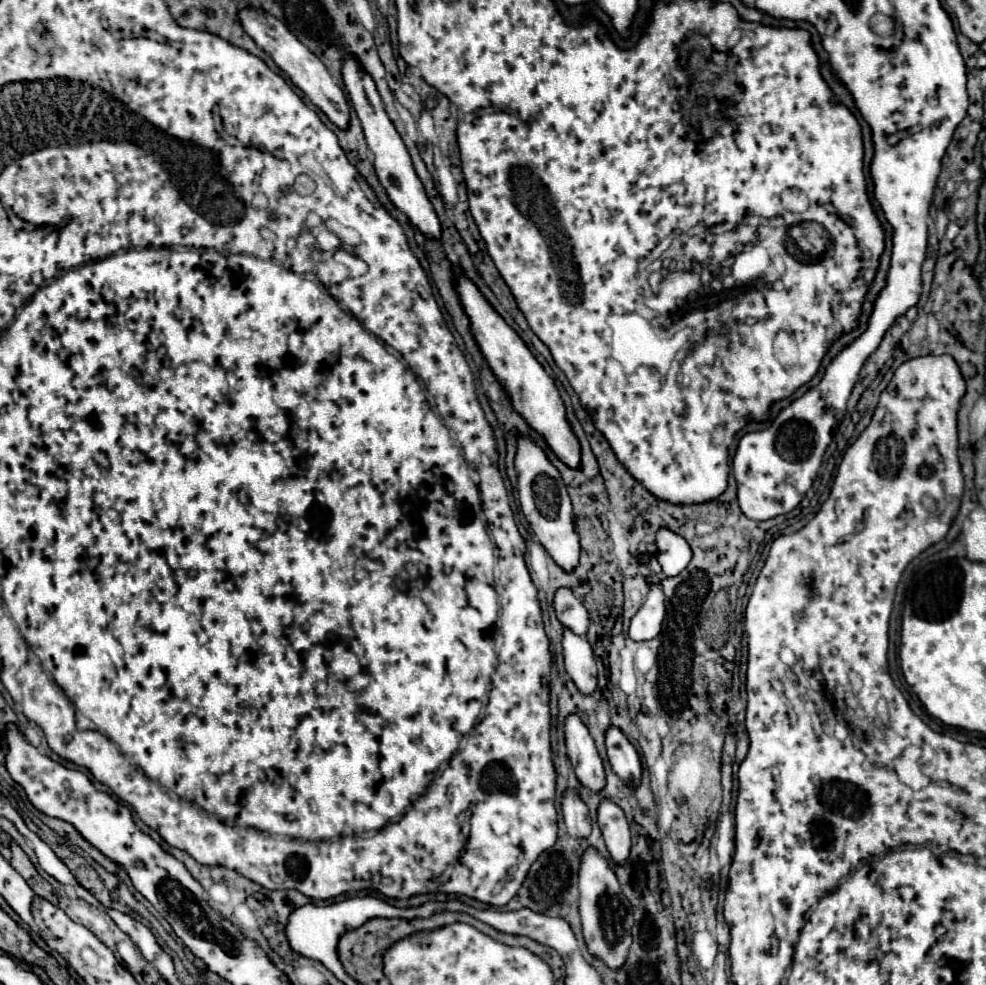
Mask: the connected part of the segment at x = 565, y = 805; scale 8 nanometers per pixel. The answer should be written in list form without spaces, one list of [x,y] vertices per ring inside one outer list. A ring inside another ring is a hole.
[[[568,789],[562,797],[562,815],[564,815],[564,823],[570,835],[578,835],[578,837],[590,835],[592,827],[590,827],[590,817],[588,817],[588,807],[574,789]]]

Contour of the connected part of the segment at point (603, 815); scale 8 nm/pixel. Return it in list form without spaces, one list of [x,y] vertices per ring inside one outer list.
[[[604,799],[598,807],[598,825],[612,859],[624,863],[630,851],[630,825],[624,811],[614,801]]]

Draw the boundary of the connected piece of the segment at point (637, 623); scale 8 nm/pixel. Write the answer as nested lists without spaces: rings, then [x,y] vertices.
[[[634,615],[630,623],[630,639],[632,641],[648,641],[654,639],[662,629],[664,615]]]

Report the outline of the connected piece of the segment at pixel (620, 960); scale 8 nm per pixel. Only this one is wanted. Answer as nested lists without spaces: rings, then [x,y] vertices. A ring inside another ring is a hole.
[[[588,847],[584,849],[580,873],[578,873],[578,887],[580,887],[580,917],[582,917],[582,933],[588,945],[588,951],[602,959],[608,967],[616,969],[624,965],[628,955],[628,947],[632,943],[630,927],[634,923],[632,907],[626,895],[620,889],[620,883],[610,869],[608,861],[598,853],[598,849]]]

